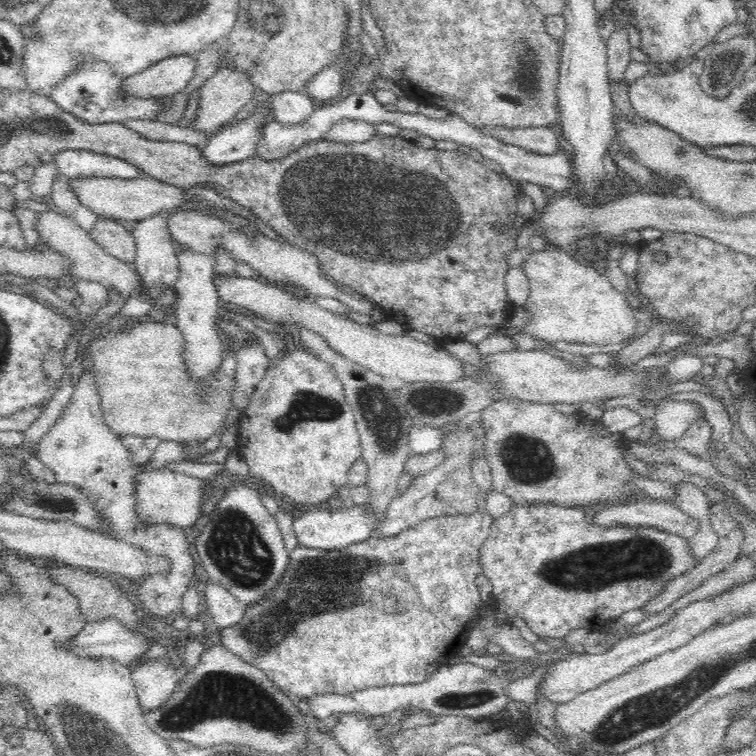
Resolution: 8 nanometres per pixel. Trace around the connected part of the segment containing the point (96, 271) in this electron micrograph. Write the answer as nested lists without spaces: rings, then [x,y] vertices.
[[[57,209],[39,212],[37,232],[39,234],[39,245],[56,250],[69,260],[70,275],[82,280],[88,280],[102,284],[106,289],[114,289],[127,300],[140,289],[142,281],[138,277],[133,265],[118,260],[110,255],[104,247],[98,245],[87,230],[84,230],[78,223],[68,215],[59,212]]]

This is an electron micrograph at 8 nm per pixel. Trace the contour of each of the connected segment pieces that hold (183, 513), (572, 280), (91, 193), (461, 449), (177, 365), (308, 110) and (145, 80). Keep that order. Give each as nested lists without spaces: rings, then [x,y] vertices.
[[[169,469],[142,471],[135,477],[135,511],[141,524],[171,524],[185,529],[192,526],[202,514],[202,498],[204,498],[207,480],[188,476]]]
[[[549,247],[543,251],[533,251],[521,268],[529,279],[531,289],[524,308],[531,319],[528,333],[534,339],[549,345],[565,342],[608,346],[627,344],[636,336],[637,312],[603,272],[576,261],[570,254]]]
[[[147,175],[135,179],[123,178],[67,178],[80,199],[80,203],[90,207],[97,215],[112,217],[126,224],[156,216],[162,210],[174,210],[188,202],[188,193],[180,187],[162,182]]]
[[[482,422],[472,424],[448,423],[440,426],[442,431],[441,450],[444,453],[444,461],[438,466],[432,467],[426,474],[414,477],[413,481],[403,495],[398,495],[390,502],[386,510],[386,518],[381,520],[377,527],[376,536],[389,537],[400,534],[428,518],[438,516],[452,516],[456,514],[472,514],[478,510],[476,497],[479,488],[473,482],[472,456],[474,452],[485,452],[484,438],[486,429]]]
[[[153,317],[140,323],[136,323],[131,326],[132,328],[122,328],[120,326],[114,327],[108,332],[104,332],[98,335],[98,338],[92,338],[92,342],[86,342],[90,346],[85,346],[88,348],[88,353],[90,353],[90,363],[92,363],[92,371],[96,373],[96,389],[98,389],[98,395],[100,395],[101,400],[101,410],[107,425],[120,437],[141,437],[142,439],[148,438],[149,436],[156,436],[161,441],[171,440],[176,442],[191,442],[194,440],[208,440],[212,438],[214,434],[218,434],[222,430],[226,416],[230,414],[235,405],[232,402],[234,398],[234,392],[236,392],[236,380],[229,380],[225,378],[223,372],[218,370],[218,373],[212,375],[203,385],[196,383],[190,379],[188,375],[188,369],[186,369],[186,363],[184,363],[185,355],[185,341],[182,332],[173,323],[173,320],[163,320],[161,317]]]
[[[284,90],[273,95],[270,101],[275,120],[284,126],[302,124],[315,110],[314,102],[303,92]]]
[[[168,56],[147,70],[127,77],[121,82],[121,96],[162,98],[182,90],[196,74],[196,56]]]

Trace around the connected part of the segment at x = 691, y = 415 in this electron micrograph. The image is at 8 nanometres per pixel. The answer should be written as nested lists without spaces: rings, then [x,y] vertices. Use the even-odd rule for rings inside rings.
[[[668,400],[656,406],[656,416],[650,424],[667,443],[674,443],[702,416],[704,410],[698,402]]]

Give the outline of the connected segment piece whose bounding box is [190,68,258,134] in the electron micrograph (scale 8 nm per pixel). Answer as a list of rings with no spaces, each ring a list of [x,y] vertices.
[[[228,68],[216,72],[200,88],[200,98],[197,105],[196,119],[190,124],[190,127],[205,132],[205,134],[214,134],[218,128],[236,118],[240,112],[254,98],[258,90],[248,75],[238,70]]]

